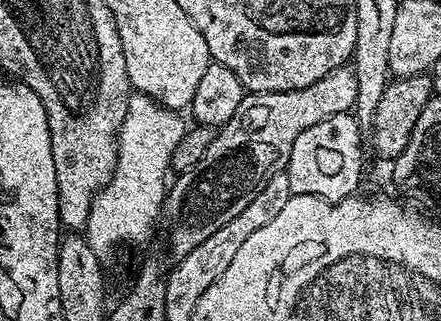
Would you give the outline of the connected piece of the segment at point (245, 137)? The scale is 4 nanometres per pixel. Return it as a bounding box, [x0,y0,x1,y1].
[164,67,358,258]

